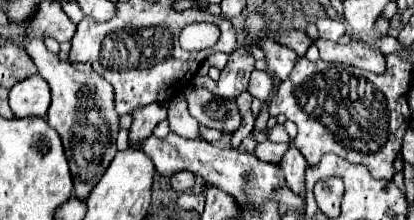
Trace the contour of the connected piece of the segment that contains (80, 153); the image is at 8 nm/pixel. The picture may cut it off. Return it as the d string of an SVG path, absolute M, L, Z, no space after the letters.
M23 36L21 44L37 66L39 76L47 80L51 88L51 106L47 112L47 122L59 132L63 140L65 156L73 176L75 196L85 200L95 188L95 184L101 180L117 152L115 140L119 132L119 116L115 114L115 98L111 84L107 84L105 78L99 78L99 74L91 70L89 62L71 62L69 58L59 58L59 54L51 54L41 38Z

